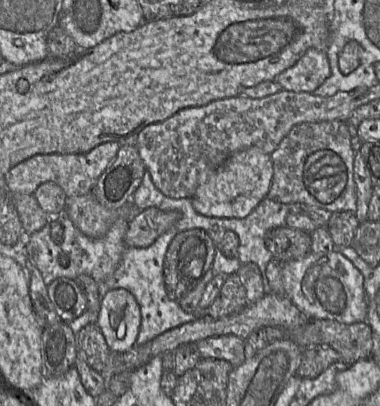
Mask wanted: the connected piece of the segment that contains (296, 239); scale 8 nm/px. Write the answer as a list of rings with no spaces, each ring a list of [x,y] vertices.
[[[287,225],[270,229],[264,241],[273,259],[280,263],[301,259],[312,247],[311,233]]]

